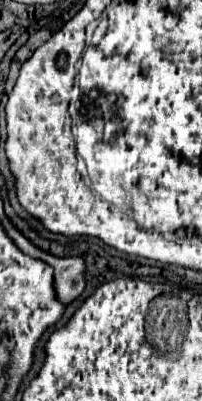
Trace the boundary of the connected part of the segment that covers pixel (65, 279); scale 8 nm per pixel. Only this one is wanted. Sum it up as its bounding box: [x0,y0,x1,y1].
[33,246,85,304]

